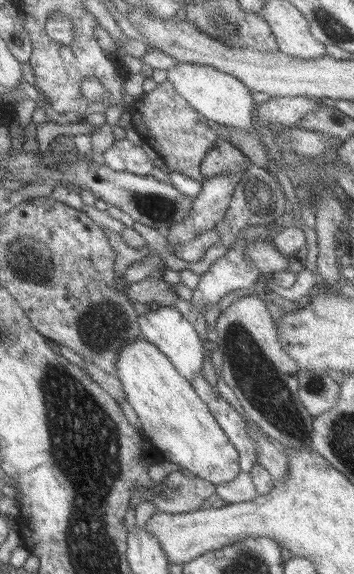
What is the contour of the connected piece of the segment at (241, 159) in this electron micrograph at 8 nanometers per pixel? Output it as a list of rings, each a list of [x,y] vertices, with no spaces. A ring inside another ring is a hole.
[[[220,141],[212,146],[212,150],[206,153],[199,165],[201,179],[210,179],[223,173],[236,173],[240,175],[249,167],[247,157],[244,157],[238,149],[230,144]]]

